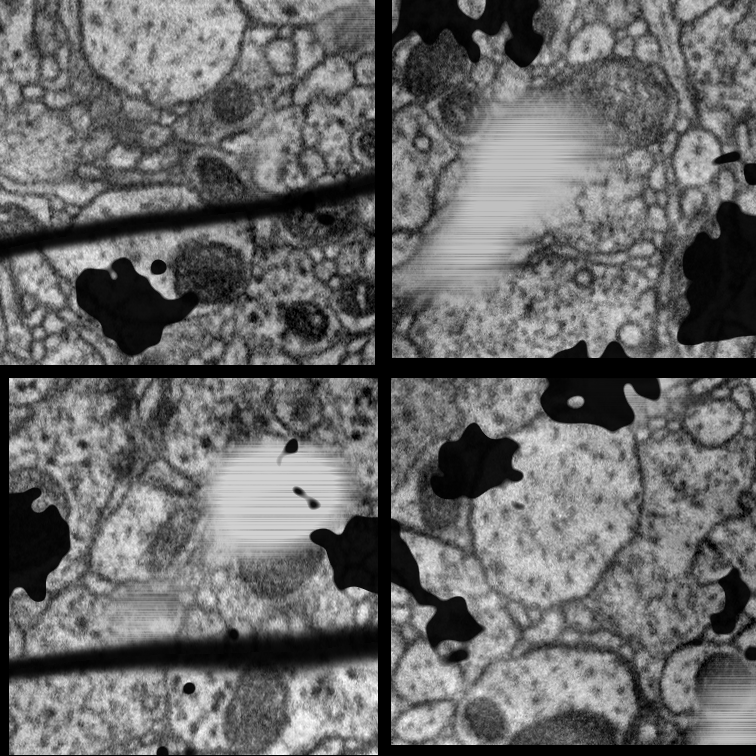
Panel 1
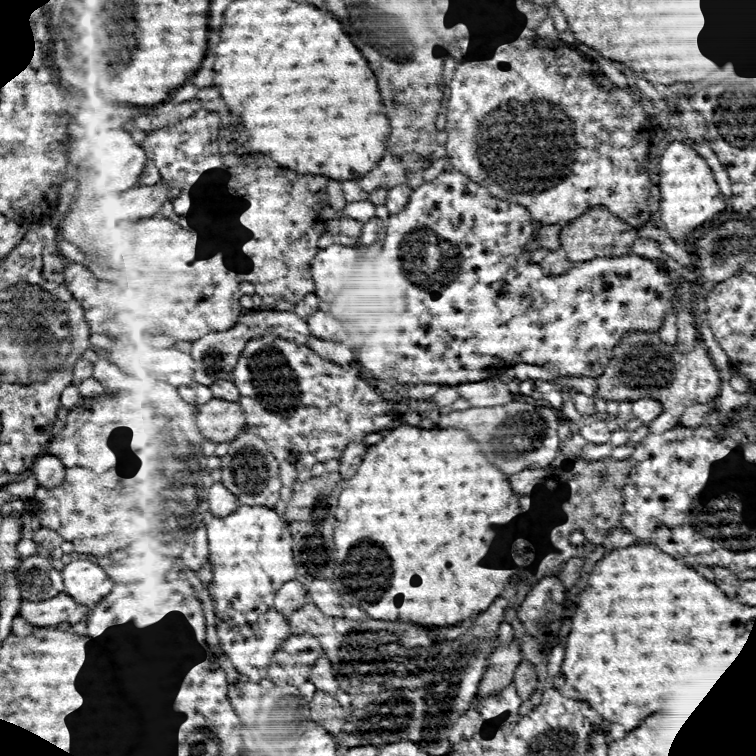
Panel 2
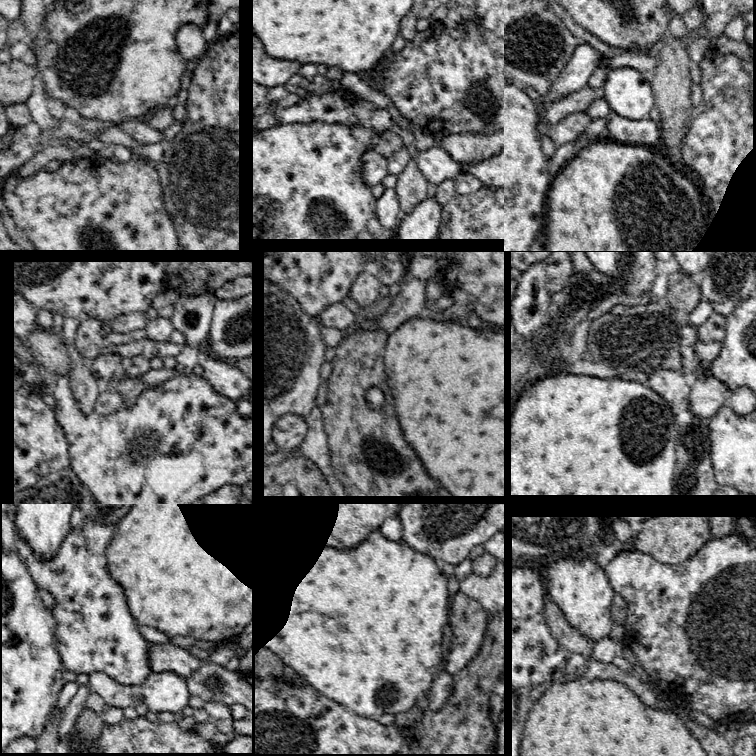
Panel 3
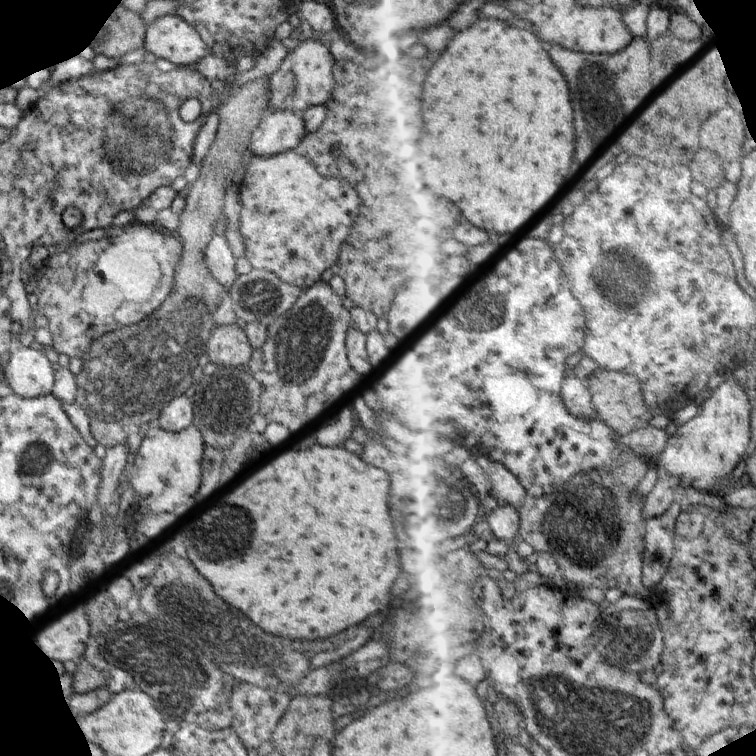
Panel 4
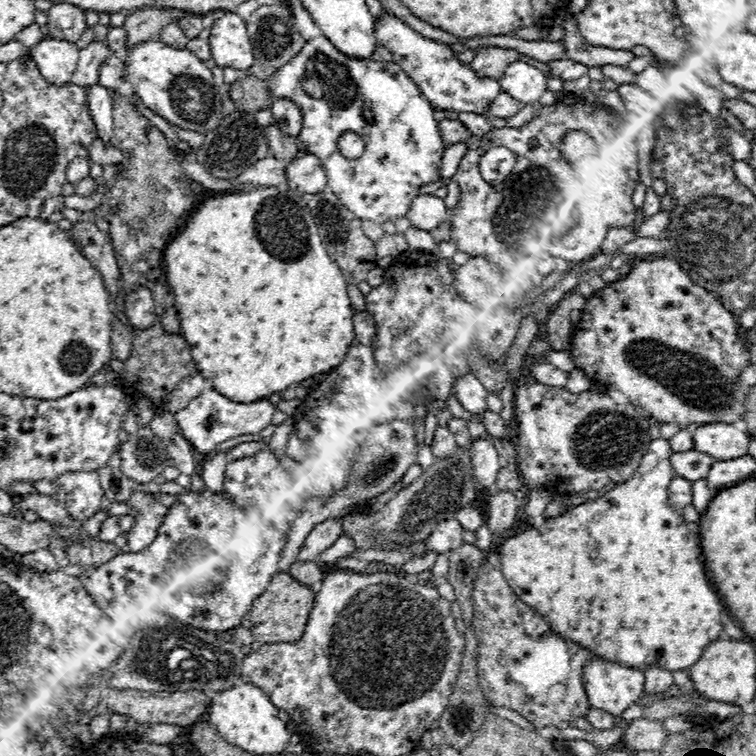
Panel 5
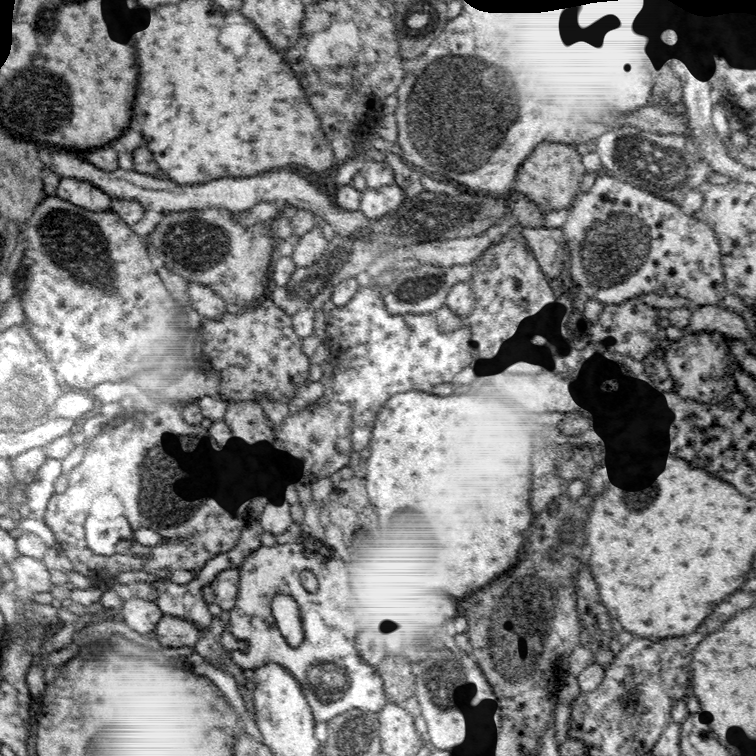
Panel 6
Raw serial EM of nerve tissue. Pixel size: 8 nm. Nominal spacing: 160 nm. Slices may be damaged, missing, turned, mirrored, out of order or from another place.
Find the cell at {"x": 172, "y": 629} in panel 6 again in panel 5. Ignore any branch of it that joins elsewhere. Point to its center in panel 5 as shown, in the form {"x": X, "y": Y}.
{"x": 489, "y": 62}

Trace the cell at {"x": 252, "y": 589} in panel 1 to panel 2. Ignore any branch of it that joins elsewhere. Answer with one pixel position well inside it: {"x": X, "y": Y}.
{"x": 642, "y": 366}

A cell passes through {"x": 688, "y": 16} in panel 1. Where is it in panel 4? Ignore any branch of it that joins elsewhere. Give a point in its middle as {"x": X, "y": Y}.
{"x": 113, "y": 464}

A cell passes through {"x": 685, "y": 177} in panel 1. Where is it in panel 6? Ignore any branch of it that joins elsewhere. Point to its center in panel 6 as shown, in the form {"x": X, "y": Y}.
{"x": 138, "y": 614}

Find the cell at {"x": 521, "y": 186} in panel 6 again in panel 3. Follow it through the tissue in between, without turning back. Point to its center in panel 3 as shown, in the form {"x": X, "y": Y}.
{"x": 673, "y": 537}

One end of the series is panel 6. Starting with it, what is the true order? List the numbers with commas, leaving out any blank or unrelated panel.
6, 5, 3, 2, 4, 1

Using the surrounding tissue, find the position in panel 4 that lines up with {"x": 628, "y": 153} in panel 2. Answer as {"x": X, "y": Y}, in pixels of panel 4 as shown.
{"x": 702, "y": 346}

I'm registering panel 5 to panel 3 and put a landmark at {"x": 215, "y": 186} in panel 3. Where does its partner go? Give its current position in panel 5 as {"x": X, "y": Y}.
{"x": 721, "y": 242}

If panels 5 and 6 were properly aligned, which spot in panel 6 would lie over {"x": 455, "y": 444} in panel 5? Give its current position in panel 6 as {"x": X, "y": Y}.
{"x": 337, "y": 286}

